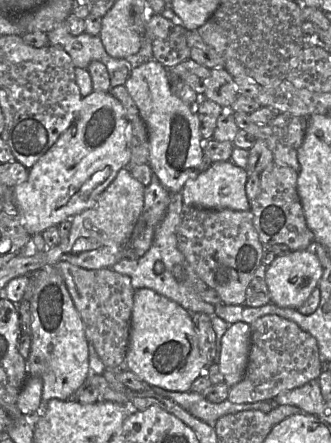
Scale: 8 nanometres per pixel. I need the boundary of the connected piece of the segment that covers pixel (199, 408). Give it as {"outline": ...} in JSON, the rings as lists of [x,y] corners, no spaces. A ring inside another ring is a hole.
{"outline":[[[152,387],[155,393],[173,400],[194,417],[214,427],[217,420],[227,414],[240,411],[260,410],[261,402],[236,404],[228,399],[221,403],[212,403],[206,397],[194,392],[173,392]]]}

